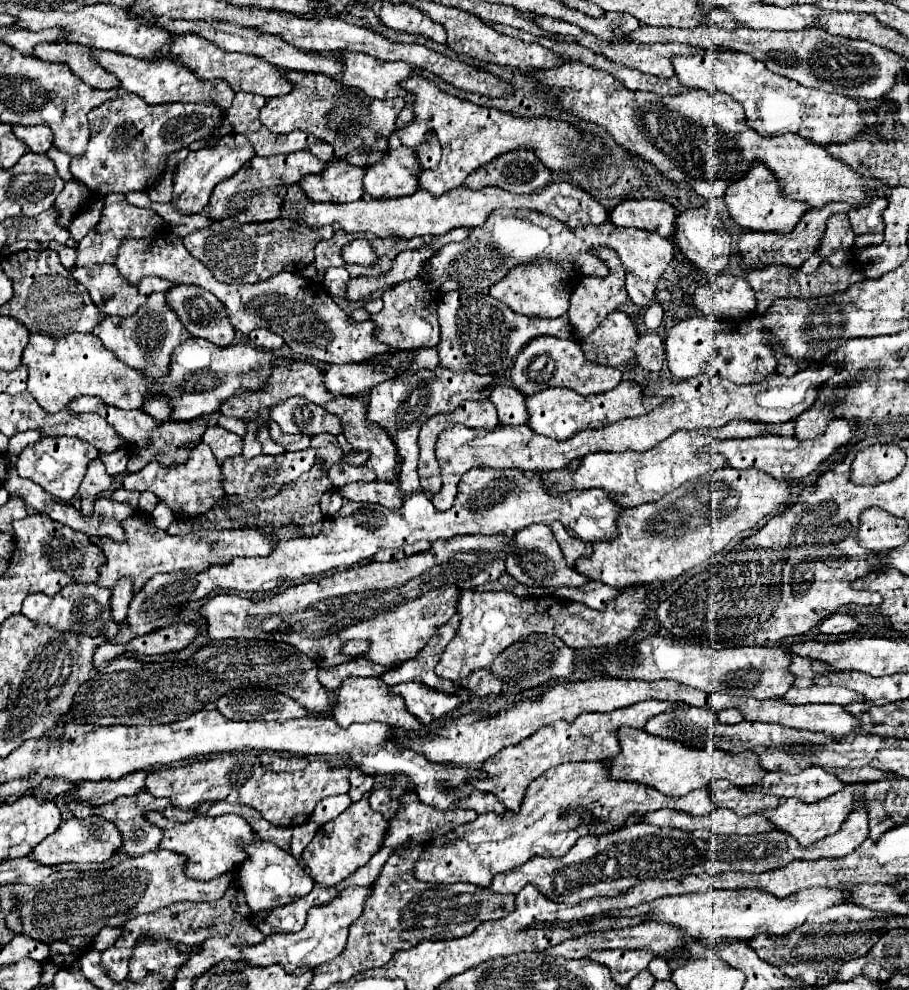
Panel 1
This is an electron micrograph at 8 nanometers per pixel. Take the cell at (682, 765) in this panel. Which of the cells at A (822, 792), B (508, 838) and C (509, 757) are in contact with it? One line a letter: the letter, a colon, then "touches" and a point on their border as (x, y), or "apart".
A: touches (760, 780)
B: touches (650, 785)
C: touches (619, 739)

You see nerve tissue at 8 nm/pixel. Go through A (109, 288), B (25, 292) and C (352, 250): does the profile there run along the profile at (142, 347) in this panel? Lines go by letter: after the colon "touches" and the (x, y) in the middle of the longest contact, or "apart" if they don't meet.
A: touches (126, 316)
B: touches (96, 324)
C: apart

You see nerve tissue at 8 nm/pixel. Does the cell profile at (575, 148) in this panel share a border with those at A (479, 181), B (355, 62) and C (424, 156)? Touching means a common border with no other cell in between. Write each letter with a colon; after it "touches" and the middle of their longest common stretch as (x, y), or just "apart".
A: touches (513, 151)
B: touches (407, 89)
C: touches (439, 146)

